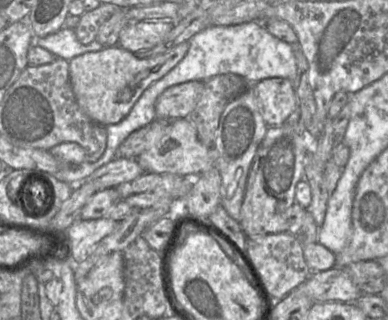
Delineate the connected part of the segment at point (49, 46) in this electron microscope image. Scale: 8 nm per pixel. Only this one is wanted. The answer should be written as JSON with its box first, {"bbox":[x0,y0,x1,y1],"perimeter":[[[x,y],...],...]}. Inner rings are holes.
{"bbox":[34,27,104,60],"perimeter":[[[62,27],[57,32],[46,37],[34,39],[34,44],[37,44],[57,56],[71,60],[72,58],[87,53],[96,52],[104,48],[96,39],[89,44],[82,44],[76,35],[75,29]]]}

